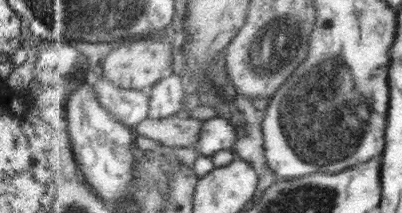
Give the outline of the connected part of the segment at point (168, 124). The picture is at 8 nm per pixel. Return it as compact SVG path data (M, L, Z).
M170 116L162 119L150 117L133 127L136 134L165 146L193 147L197 144L204 121L186 116Z

